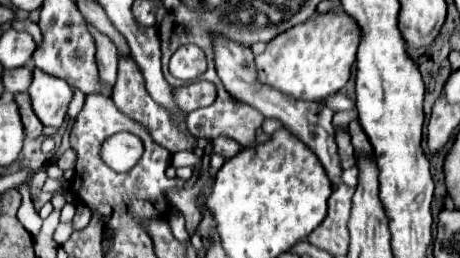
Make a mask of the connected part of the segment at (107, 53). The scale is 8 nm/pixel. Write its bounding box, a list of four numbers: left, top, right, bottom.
[87,25,119,85]

